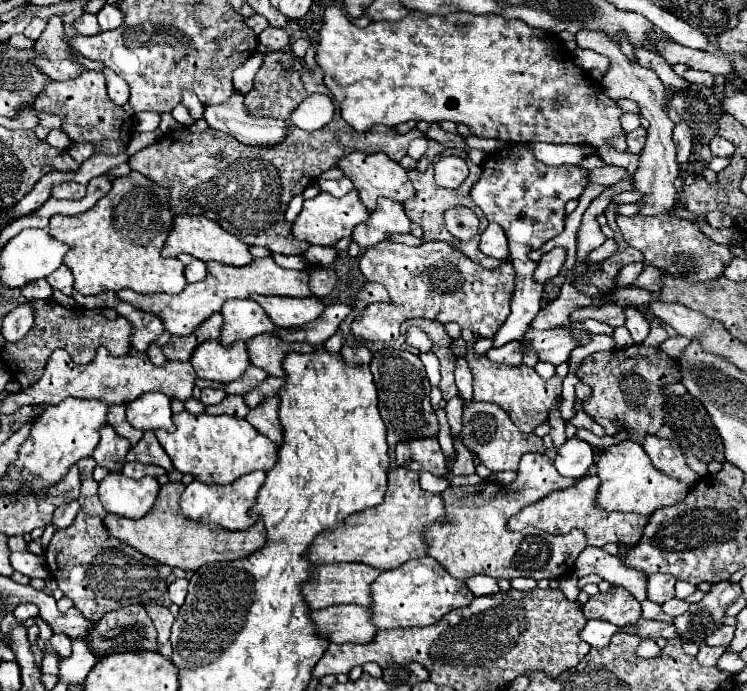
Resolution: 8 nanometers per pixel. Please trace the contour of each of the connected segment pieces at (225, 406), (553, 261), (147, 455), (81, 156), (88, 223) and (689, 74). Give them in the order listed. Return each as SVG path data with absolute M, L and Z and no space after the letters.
M227 395L221 403L205 407L205 413L209 413L209 415L233 415L237 419L245 419L247 409L249 407L243 403L241 395Z
M555 247L553 251L545 253L543 259L537 263L537 269L533 273L533 281L539 283L541 287L545 287L553 277L559 275L561 265L565 263L565 255L567 255L567 251L563 247Z
M145 431L143 439L131 447L131 451L127 453L125 461L137 461L137 463L151 463L151 465L159 465L163 467L167 473L173 469L173 463L169 459L169 455L163 451L163 447L159 445L157 437L153 431Z
M75 143L75 145L69 147L69 153L73 155L73 159L75 159L77 163L87 161L87 159L93 155L93 151L95 151L95 147L93 147L91 143Z
M131 171L127 177L115 179L111 191L103 199L99 199L97 205L91 207L89 211L79 213L79 215L53 215L51 221L49 221L49 235L53 239L59 239L59 241L69 245L69 251L63 257L63 265L67 265L71 269L71 273L75 275L75 289L81 295L97 295L97 293L103 293L103 291L119 291L119 289L131 289L131 291L137 291L137 293L179 293L179 291L183 291L183 287L187 283L183 279L183 263L179 263L179 259L165 259L165 257L161 257L161 247L163 247L163 243L165 243L165 239L169 235L173 217L175 217L175 213L171 213L171 209L167 205L169 205L167 189L165 191L155 191L155 185L145 175L141 175L137 171Z
M687 69L685 75L683 75L689 83L695 83L695 85L703 85L703 87L711 87L713 85L713 75L707 73L707 71L697 71L697 69Z

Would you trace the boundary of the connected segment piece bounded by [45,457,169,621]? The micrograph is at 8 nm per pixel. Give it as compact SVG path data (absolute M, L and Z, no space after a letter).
M85 457L77 463L77 467L81 471L81 509L67 529L53 535L45 551L45 561L51 577L57 581L59 589L73 601L73 607L79 609L89 621L99 621L105 613L133 603L147 605L163 601L163 597L167 595L165 579L169 575L169 567L147 561L147 557L143 557L131 545L119 541L109 533L103 523L107 511L97 497L97 481L93 479L93 469L97 467L97 463L93 457Z

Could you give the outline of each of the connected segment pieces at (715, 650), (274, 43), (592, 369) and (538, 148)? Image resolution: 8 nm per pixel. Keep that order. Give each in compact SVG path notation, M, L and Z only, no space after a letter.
M701 645L699 649L699 655L697 655L697 661L703 663L703 665L715 665L717 659L725 653L725 647L709 647L709 645Z
M267 27L259 37L257 37L257 51L261 53L271 53L271 51L281 51L283 47L289 45L289 35L285 29L275 29Z
M631 345L627 349L597 351L587 355L575 373L593 391L583 411L605 429L605 435L613 437L625 429L629 431L629 439L639 445L643 445L647 435L657 435L659 439L677 443L673 431L663 427L663 405L667 401L663 387L679 383L679 365L659 347Z
M533 143L527 145L533 149L533 157L549 167L561 167L561 165L577 165L581 159L585 159L581 145L551 145L551 143Z

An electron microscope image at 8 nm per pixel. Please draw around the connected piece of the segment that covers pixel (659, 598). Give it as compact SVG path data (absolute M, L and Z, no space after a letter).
M649 575L649 583L647 583L647 597L653 603L663 605L665 601L675 597L675 577L671 579L671 575Z

